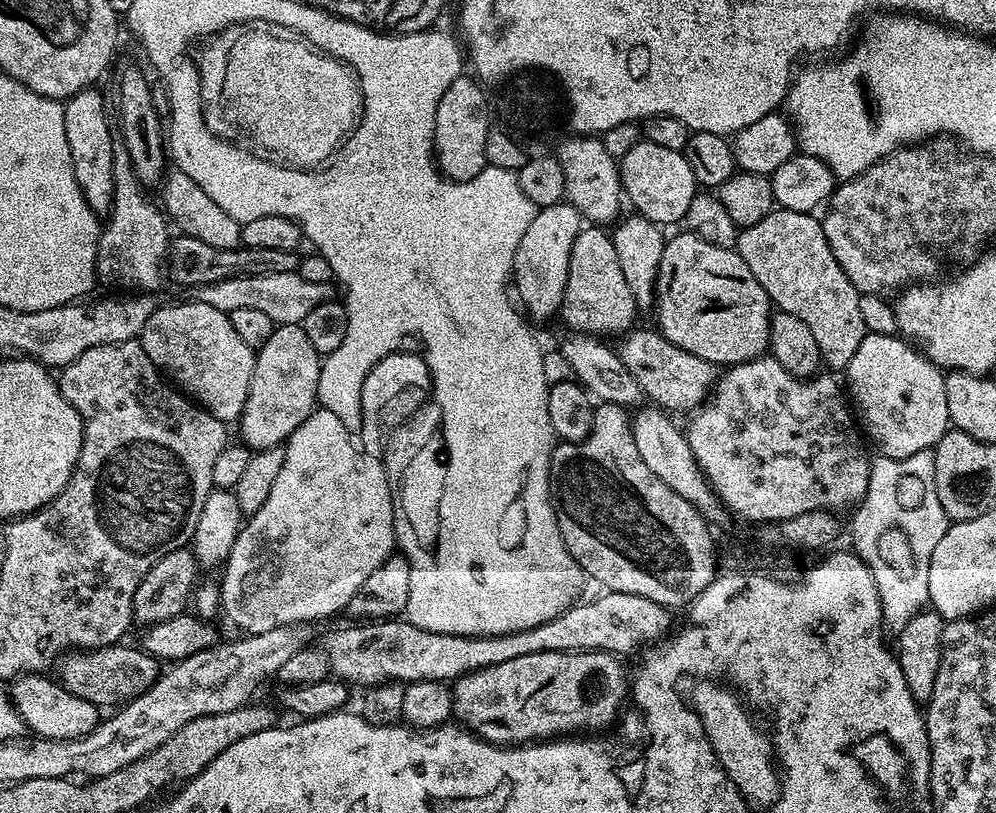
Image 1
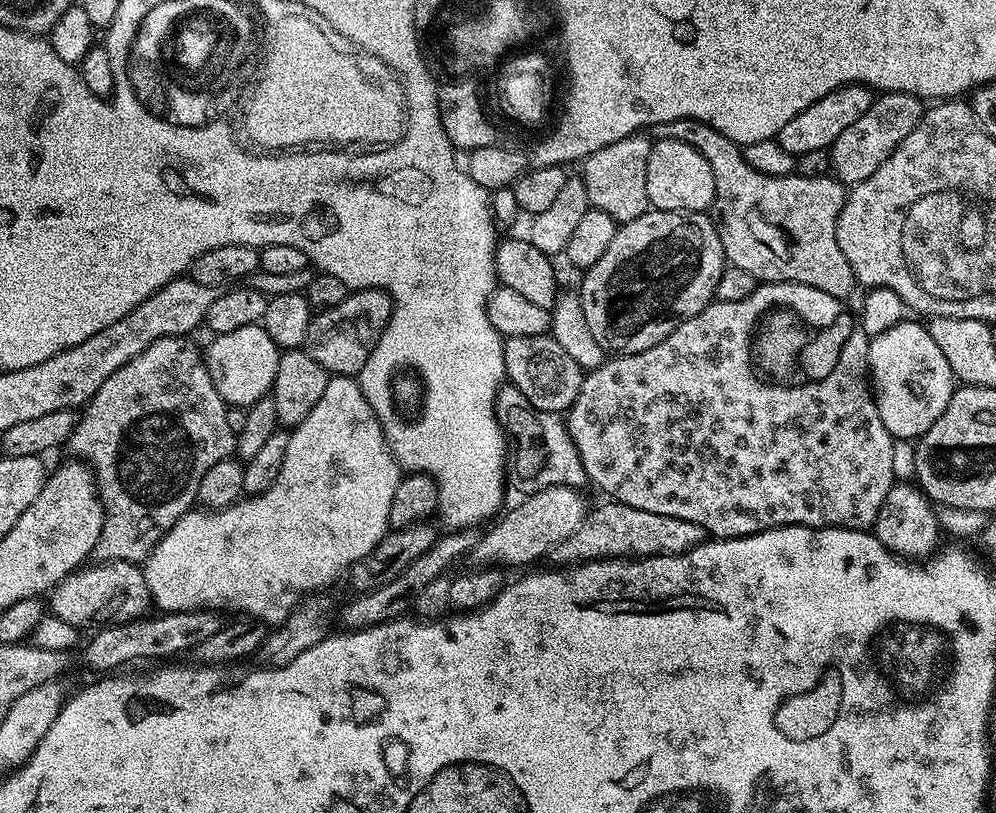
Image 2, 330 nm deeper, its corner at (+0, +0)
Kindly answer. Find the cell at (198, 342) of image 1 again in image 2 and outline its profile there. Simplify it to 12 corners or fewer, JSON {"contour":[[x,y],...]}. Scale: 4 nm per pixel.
{"contour":[[263,326],[213,335],[214,390],[246,410],[271,393],[281,349]]}

